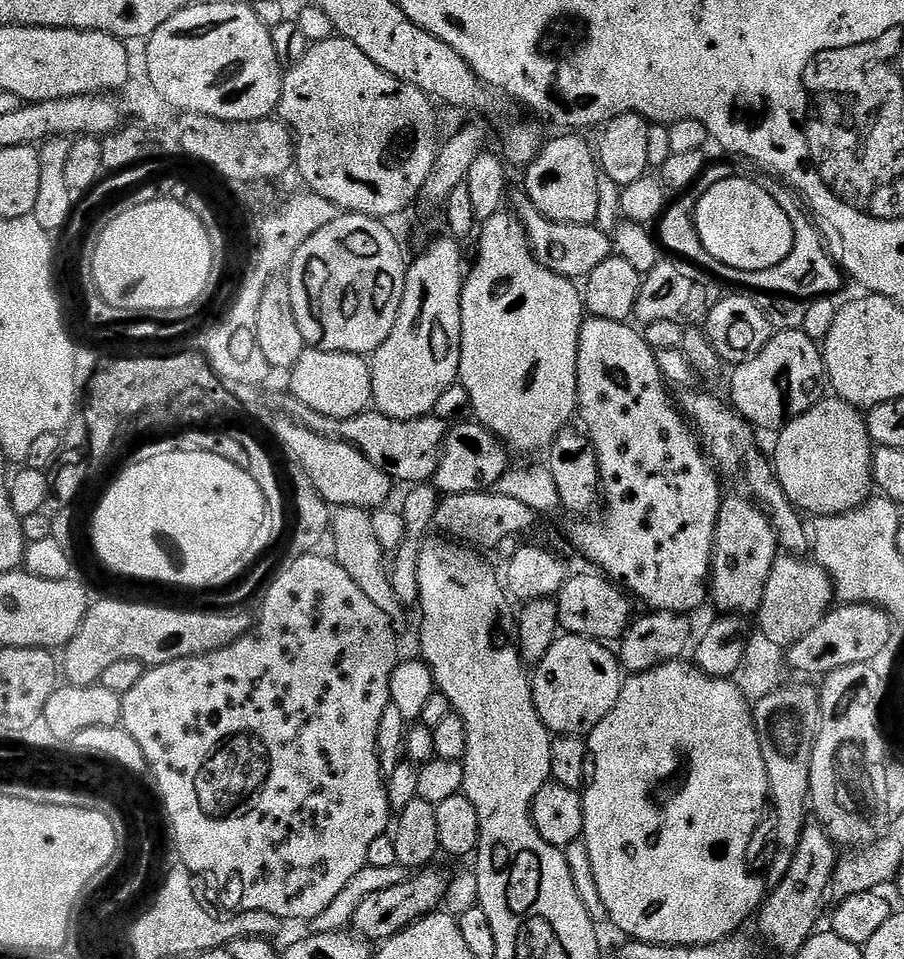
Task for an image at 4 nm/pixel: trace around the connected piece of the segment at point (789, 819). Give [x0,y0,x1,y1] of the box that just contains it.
[754,683,820,886]

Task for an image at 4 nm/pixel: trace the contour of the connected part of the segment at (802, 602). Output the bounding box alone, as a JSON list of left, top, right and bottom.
[758,554,834,650]

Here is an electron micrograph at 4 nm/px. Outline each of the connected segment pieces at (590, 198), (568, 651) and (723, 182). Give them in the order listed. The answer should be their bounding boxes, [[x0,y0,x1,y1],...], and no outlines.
[[523,134,598,224],[532,634,622,736],[694,178,794,272]]

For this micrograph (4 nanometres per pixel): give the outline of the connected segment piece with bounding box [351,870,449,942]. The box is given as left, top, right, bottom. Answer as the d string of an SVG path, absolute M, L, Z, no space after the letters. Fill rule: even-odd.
M420 870L409 875L405 884L390 886L390 890L378 890L378 894L370 894L362 906L358 906L358 914L354 914L351 927L355 935L369 942L383 942L391 936L397 936L403 928L409 928L415 920L429 916L445 903L449 881L440 872Z

